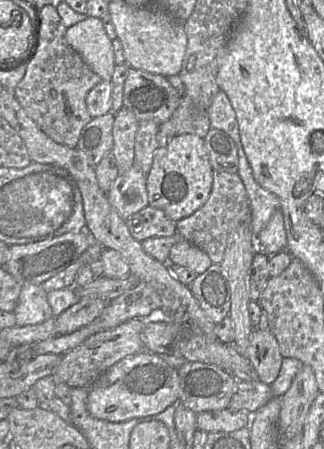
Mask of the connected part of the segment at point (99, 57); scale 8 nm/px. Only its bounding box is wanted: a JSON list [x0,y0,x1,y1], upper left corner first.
[66,16,116,82]

